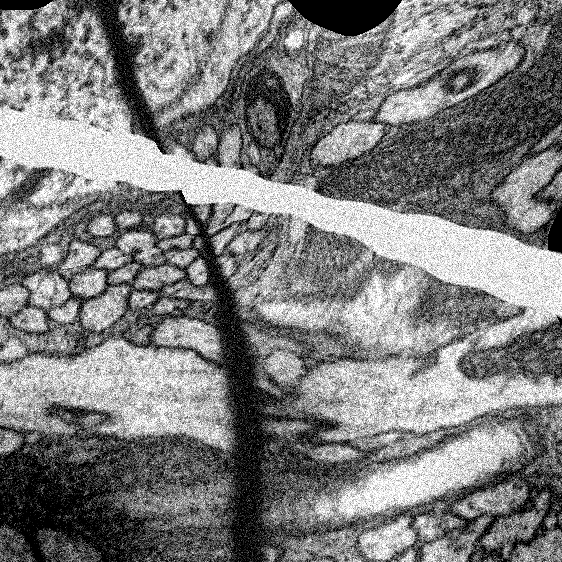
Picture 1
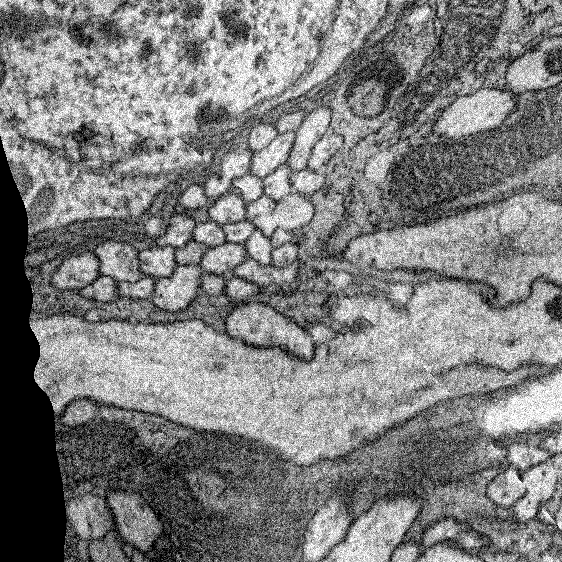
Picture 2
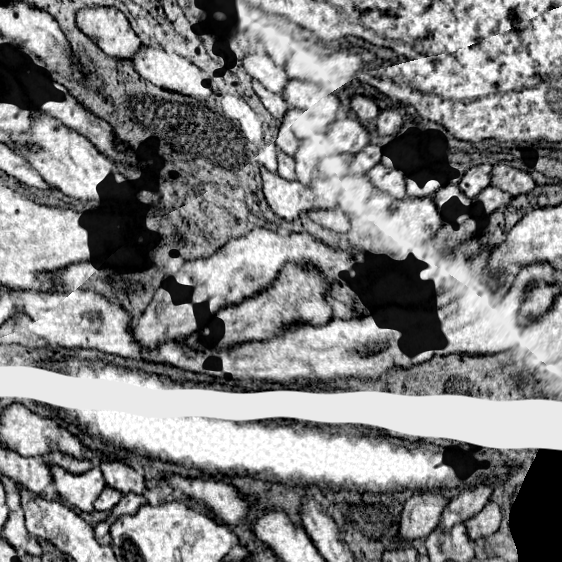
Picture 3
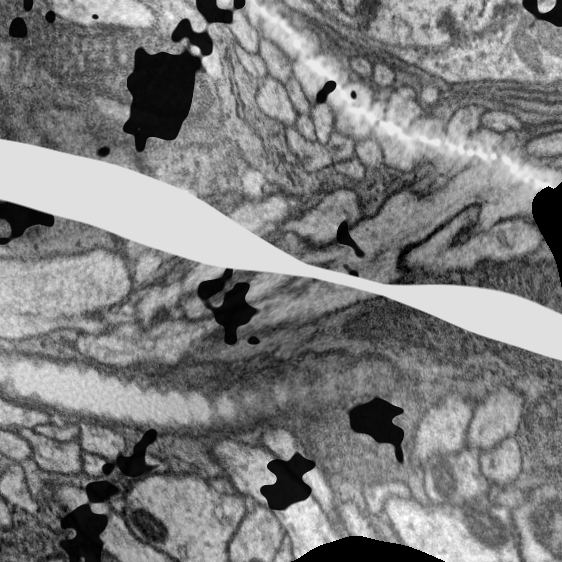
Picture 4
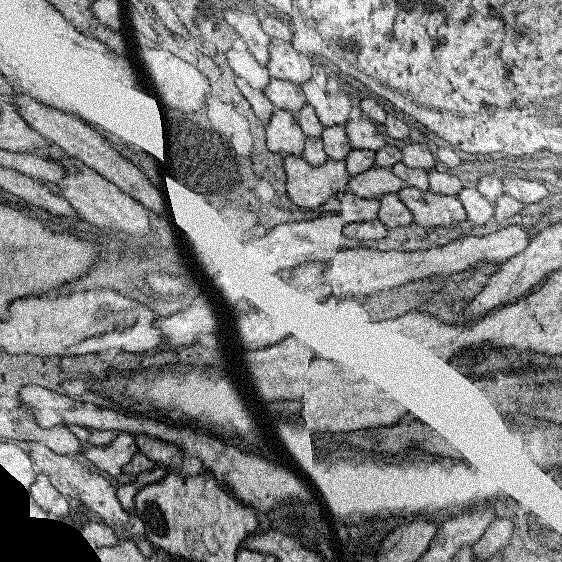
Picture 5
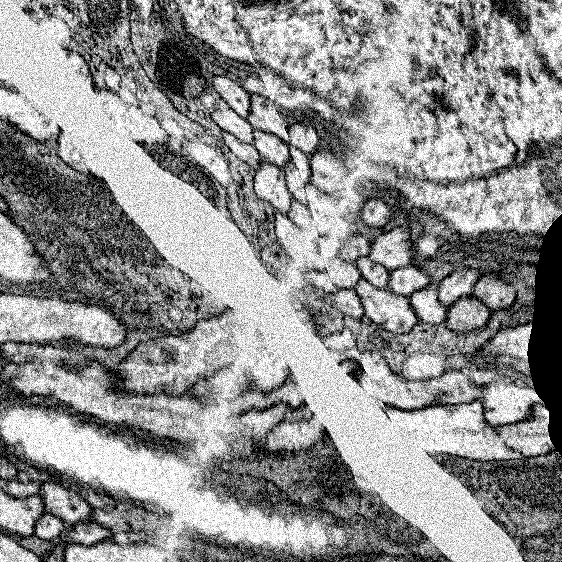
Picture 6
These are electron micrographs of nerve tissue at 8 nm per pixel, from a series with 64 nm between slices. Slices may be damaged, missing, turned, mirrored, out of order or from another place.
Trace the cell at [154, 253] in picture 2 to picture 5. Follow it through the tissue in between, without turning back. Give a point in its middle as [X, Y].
[441, 182]

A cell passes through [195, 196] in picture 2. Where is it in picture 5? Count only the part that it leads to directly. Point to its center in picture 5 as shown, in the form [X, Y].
[397, 130]

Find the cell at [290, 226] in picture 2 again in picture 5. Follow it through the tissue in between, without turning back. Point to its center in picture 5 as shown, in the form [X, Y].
[283, 137]

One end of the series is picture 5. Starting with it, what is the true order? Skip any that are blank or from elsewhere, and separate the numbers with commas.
5, 3, 6, 4, 1, 2

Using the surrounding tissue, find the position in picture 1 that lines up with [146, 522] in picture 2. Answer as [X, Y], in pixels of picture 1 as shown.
[63, 546]

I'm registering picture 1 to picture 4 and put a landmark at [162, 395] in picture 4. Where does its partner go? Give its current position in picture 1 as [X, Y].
[289, 497]

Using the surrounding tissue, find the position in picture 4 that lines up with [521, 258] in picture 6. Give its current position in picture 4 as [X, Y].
[502, 90]

